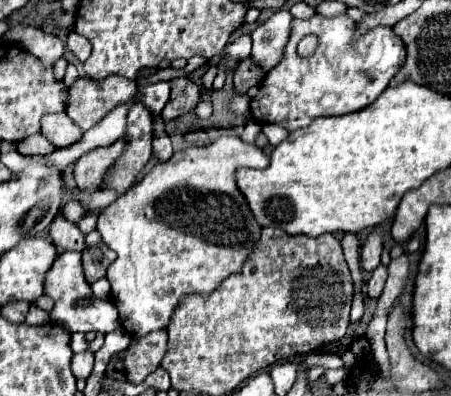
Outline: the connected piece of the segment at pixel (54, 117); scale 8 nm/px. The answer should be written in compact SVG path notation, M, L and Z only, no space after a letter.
M64 112L44 114L42 116L42 128L40 128L40 132L54 146L70 146L70 144L74 144L74 142L78 142L82 138L80 128Z

